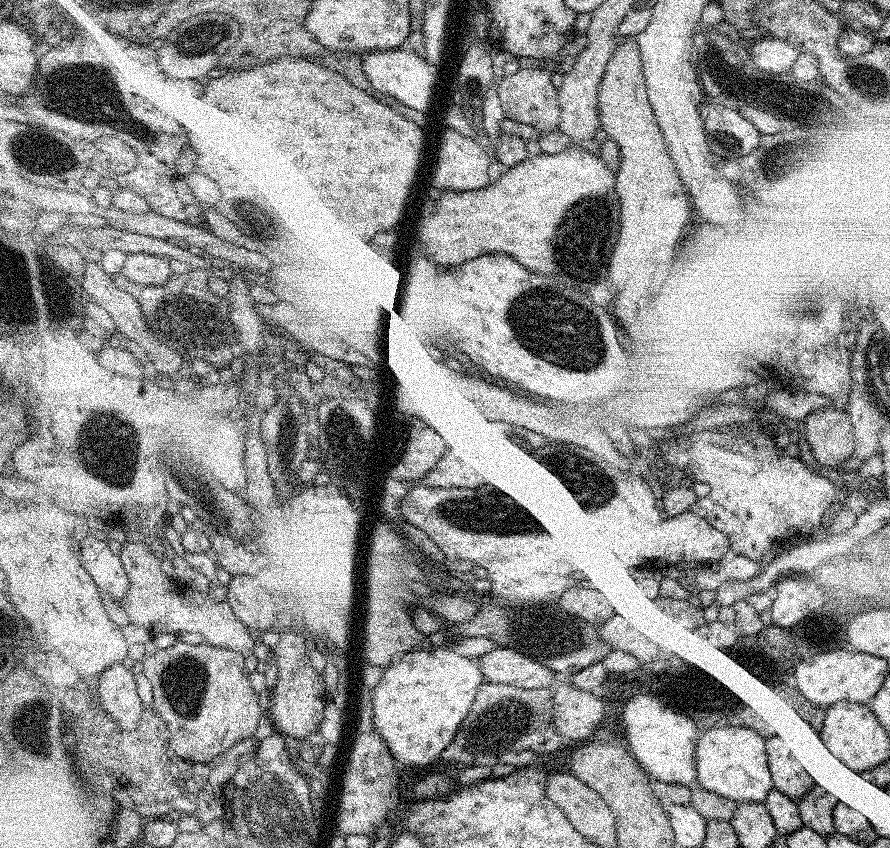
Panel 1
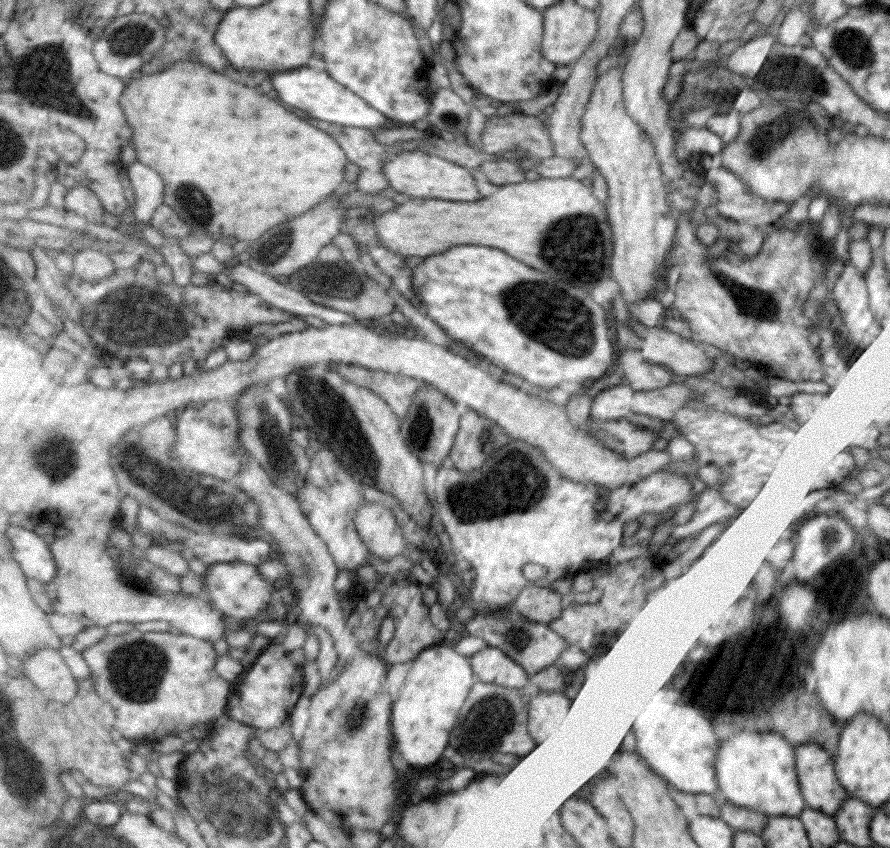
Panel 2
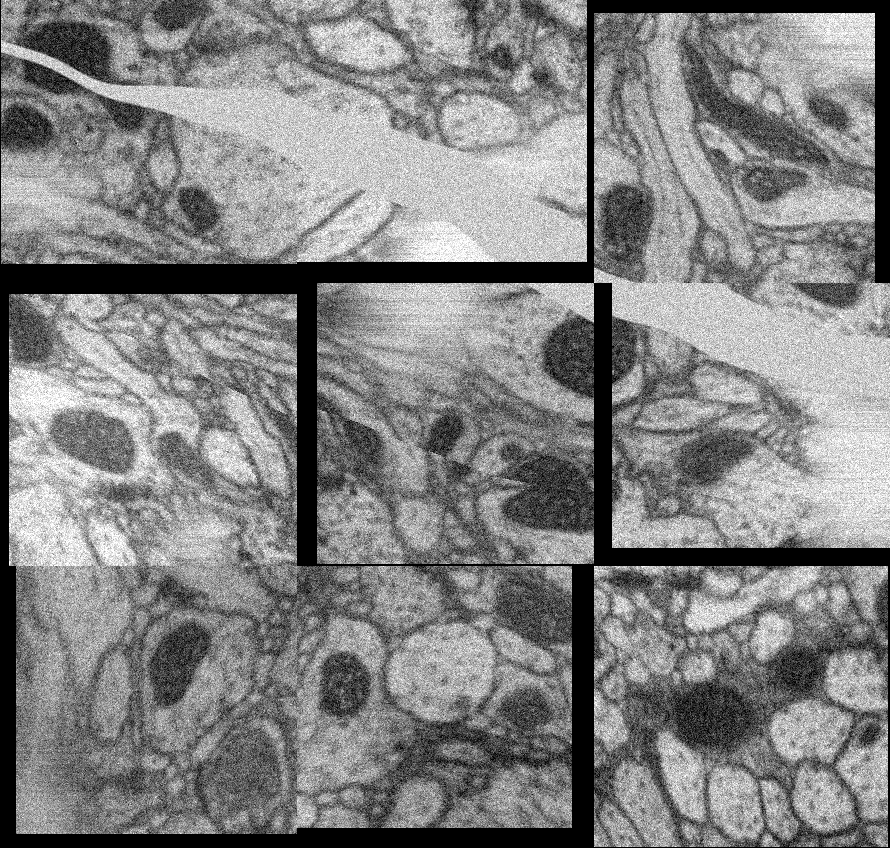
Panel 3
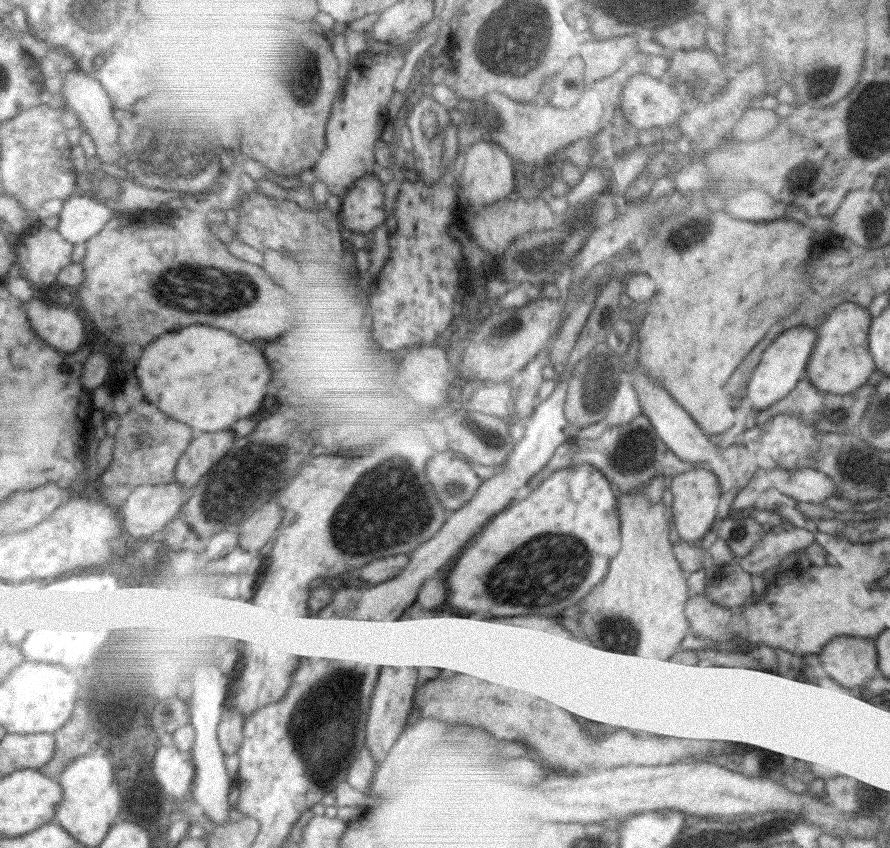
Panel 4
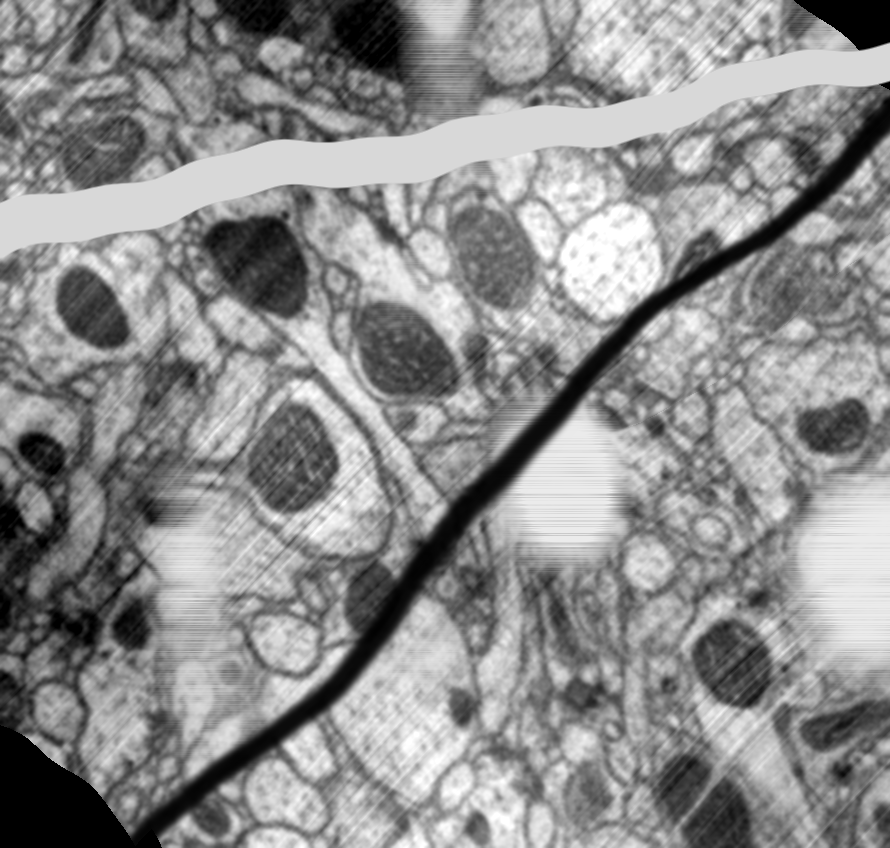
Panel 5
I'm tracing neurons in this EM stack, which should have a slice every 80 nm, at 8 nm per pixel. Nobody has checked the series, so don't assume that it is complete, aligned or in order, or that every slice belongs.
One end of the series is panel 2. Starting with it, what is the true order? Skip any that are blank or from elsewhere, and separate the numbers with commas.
2, 1, 3, 4, 5

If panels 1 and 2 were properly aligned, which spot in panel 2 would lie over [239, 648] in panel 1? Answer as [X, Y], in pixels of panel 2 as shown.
[213, 636]

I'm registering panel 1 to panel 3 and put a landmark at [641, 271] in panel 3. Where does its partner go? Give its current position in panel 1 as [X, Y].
[609, 288]

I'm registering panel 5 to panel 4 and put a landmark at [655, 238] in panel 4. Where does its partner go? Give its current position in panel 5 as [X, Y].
[473, 679]

